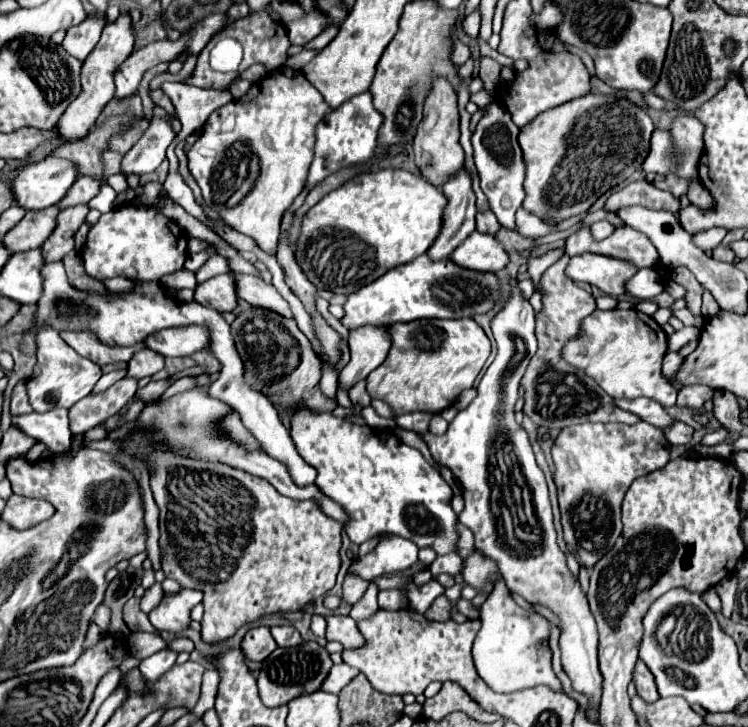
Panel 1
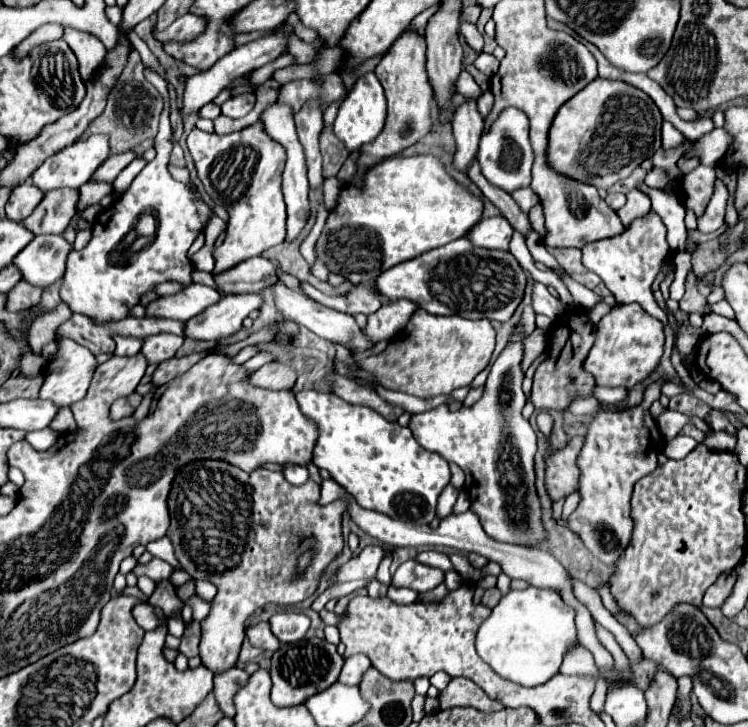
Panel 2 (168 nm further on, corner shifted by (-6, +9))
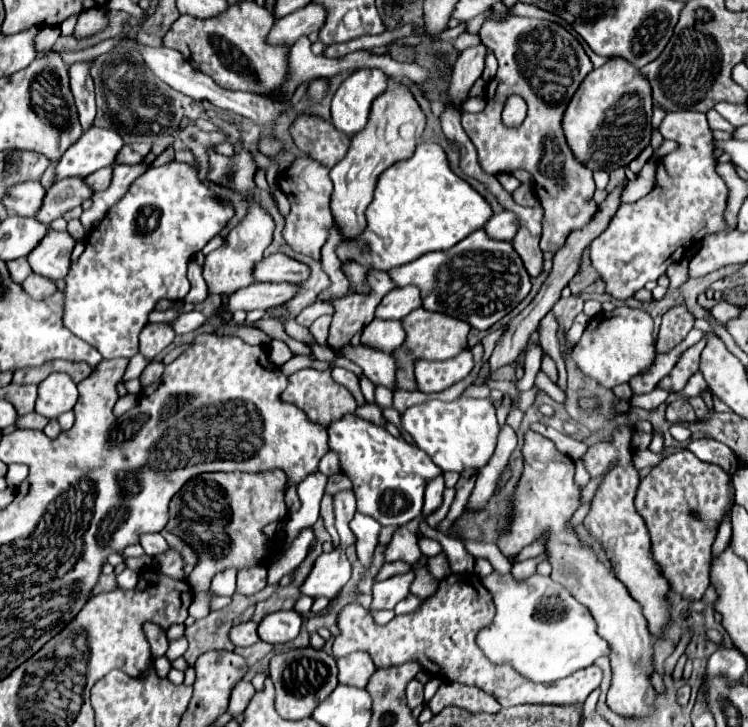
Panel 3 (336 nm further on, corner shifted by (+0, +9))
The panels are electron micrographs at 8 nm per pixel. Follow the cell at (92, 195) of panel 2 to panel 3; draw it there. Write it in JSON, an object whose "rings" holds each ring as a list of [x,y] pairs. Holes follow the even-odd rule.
{"rings":[[[104,167],[104,169],[98,169],[92,175],[88,175],[84,179],[84,183],[92,189],[92,193],[98,193],[110,185],[110,179],[112,179],[112,167]]]}

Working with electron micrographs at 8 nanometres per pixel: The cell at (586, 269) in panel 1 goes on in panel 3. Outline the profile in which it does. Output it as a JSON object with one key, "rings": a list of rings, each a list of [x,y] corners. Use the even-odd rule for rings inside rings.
{"rings":[[[698,111],[666,113],[660,133],[664,139],[678,141],[680,147],[658,161],[654,189],[636,203],[622,203],[606,231],[588,247],[592,267],[606,283],[606,293],[620,301],[634,297],[648,281],[656,281],[664,275],[670,263],[680,261],[684,253],[706,235],[728,231],[724,223],[728,189],[714,171],[712,131],[706,115]]]}

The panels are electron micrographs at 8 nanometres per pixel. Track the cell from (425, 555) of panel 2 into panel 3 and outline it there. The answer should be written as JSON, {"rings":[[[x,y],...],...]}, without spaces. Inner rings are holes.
{"rings":[[[421,515],[412,520],[407,525],[400,527],[392,536],[390,541],[390,549],[392,549],[392,559],[404,559],[410,565],[418,563],[418,559],[422,559],[422,551],[418,547],[418,524]]]}

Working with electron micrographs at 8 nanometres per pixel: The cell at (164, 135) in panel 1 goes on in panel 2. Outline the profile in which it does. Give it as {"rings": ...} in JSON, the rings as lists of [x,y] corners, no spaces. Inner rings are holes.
{"rings":[[[276,29],[276,35],[266,35],[264,39],[256,39],[256,43],[246,43],[244,47],[236,47],[232,53],[228,53],[224,59],[220,59],[212,69],[202,71],[194,77],[188,79],[186,83],[186,91],[184,91],[184,99],[182,99],[182,109],[180,115],[188,115],[198,111],[200,107],[204,107],[206,103],[210,103],[226,85],[230,85],[234,79],[242,77],[244,73],[250,73],[254,69],[264,67],[266,63],[278,59],[280,55],[284,55],[288,51],[288,41],[286,41],[286,31],[284,29]]]}

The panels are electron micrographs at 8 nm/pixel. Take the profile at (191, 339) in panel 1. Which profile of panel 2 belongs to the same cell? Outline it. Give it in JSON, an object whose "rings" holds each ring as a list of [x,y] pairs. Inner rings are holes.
{"rings":[[[260,293],[224,295],[216,305],[208,307],[194,319],[186,321],[186,337],[202,341],[220,341],[236,333],[242,321],[262,307]]]}

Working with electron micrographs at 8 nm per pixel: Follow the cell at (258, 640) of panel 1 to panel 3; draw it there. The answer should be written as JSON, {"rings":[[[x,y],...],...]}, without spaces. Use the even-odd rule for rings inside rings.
{"rings":[[[246,621],[246,623],[234,625],[232,631],[230,631],[230,639],[232,639],[234,645],[240,645],[240,647],[248,647],[248,645],[258,643],[260,641],[260,637],[258,637],[258,623]]]}

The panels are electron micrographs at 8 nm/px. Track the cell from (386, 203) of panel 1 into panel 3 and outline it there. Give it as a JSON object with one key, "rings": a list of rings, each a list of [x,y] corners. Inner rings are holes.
{"rings":[[[420,143],[410,159],[394,163],[378,177],[374,199],[366,209],[364,231],[356,237],[342,237],[336,247],[336,255],[342,263],[356,261],[366,269],[390,271],[394,267],[400,267],[418,259],[424,253],[450,249],[452,245],[468,237],[472,231],[484,227],[484,223],[490,217],[492,217],[492,209],[484,201],[484,197],[476,189],[472,189],[464,179],[460,179],[450,171],[444,149],[438,143]]]}

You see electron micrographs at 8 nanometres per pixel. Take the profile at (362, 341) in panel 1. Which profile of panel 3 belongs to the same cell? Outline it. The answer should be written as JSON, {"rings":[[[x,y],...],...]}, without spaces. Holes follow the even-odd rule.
{"rings":[[[396,287],[376,307],[376,319],[402,319],[410,311],[418,309],[420,303],[416,287]]]}

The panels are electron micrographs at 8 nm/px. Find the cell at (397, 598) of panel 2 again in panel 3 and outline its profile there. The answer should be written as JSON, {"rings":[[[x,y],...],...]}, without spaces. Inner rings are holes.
{"rings":[[[408,595],[406,599],[402,599],[402,601],[394,607],[394,613],[396,613],[396,615],[404,615],[404,613],[410,613],[410,611],[416,611],[416,609],[418,609],[418,603],[422,603],[418,597]]]}

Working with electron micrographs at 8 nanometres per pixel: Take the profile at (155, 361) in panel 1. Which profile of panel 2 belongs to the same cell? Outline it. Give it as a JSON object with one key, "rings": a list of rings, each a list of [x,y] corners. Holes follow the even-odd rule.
{"rings":[[[158,333],[158,335],[152,335],[144,341],[142,353],[148,359],[148,363],[158,365],[166,359],[172,359],[182,343],[184,343],[184,337],[170,335],[170,333]]]}

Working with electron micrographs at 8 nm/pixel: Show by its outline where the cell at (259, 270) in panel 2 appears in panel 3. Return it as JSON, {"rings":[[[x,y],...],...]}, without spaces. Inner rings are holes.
{"rings":[[[274,253],[258,261],[252,269],[254,281],[260,283],[302,283],[308,277],[308,267],[282,253]]]}

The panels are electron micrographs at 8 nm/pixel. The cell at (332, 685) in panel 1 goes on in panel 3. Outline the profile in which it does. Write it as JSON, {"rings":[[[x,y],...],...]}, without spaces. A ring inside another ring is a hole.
{"rings":[[[358,651],[350,653],[342,659],[338,659],[338,681],[342,685],[352,685],[352,687],[366,687],[370,675],[376,671],[372,659],[368,653]]]}

